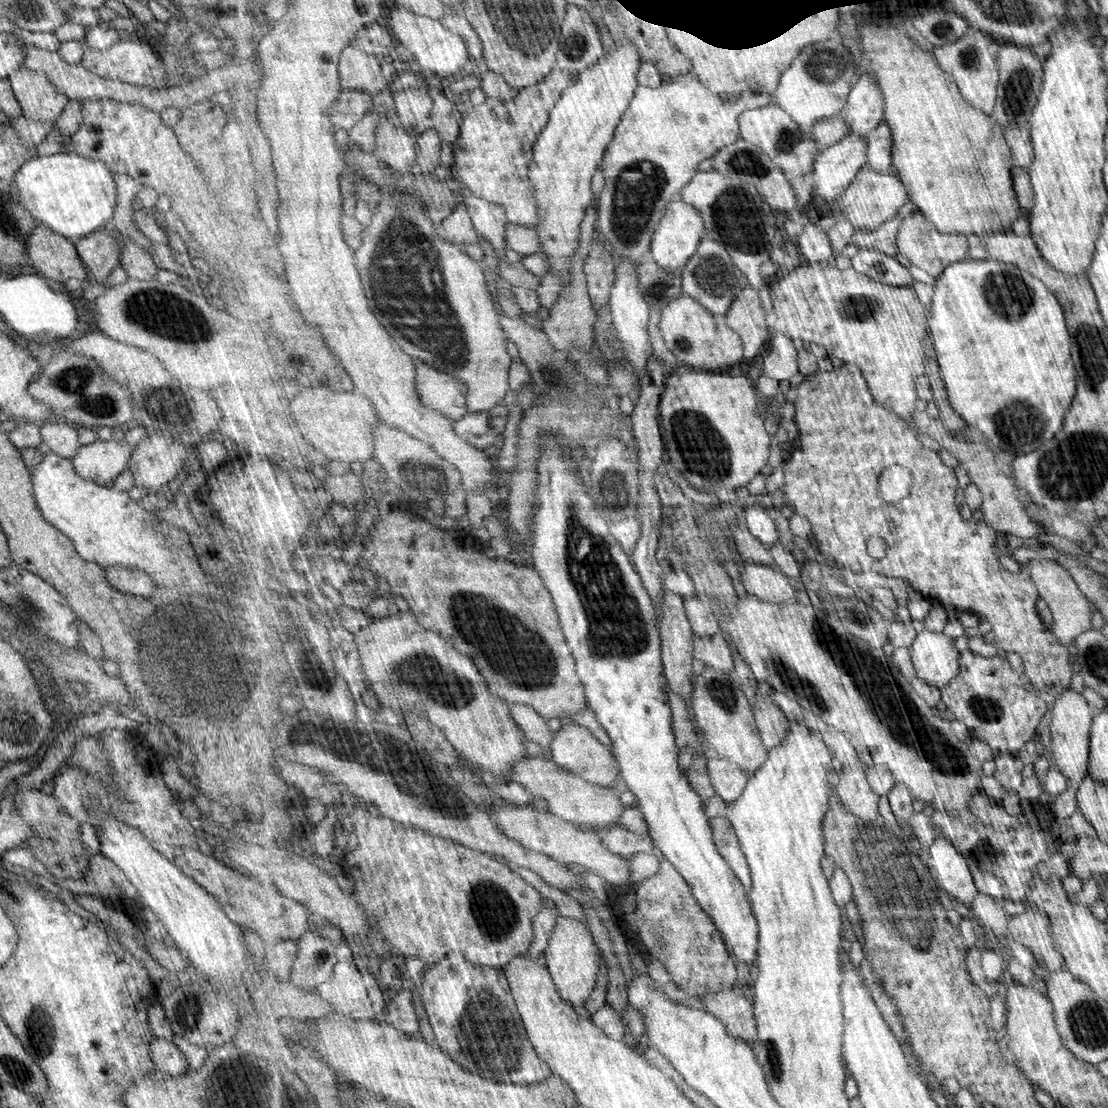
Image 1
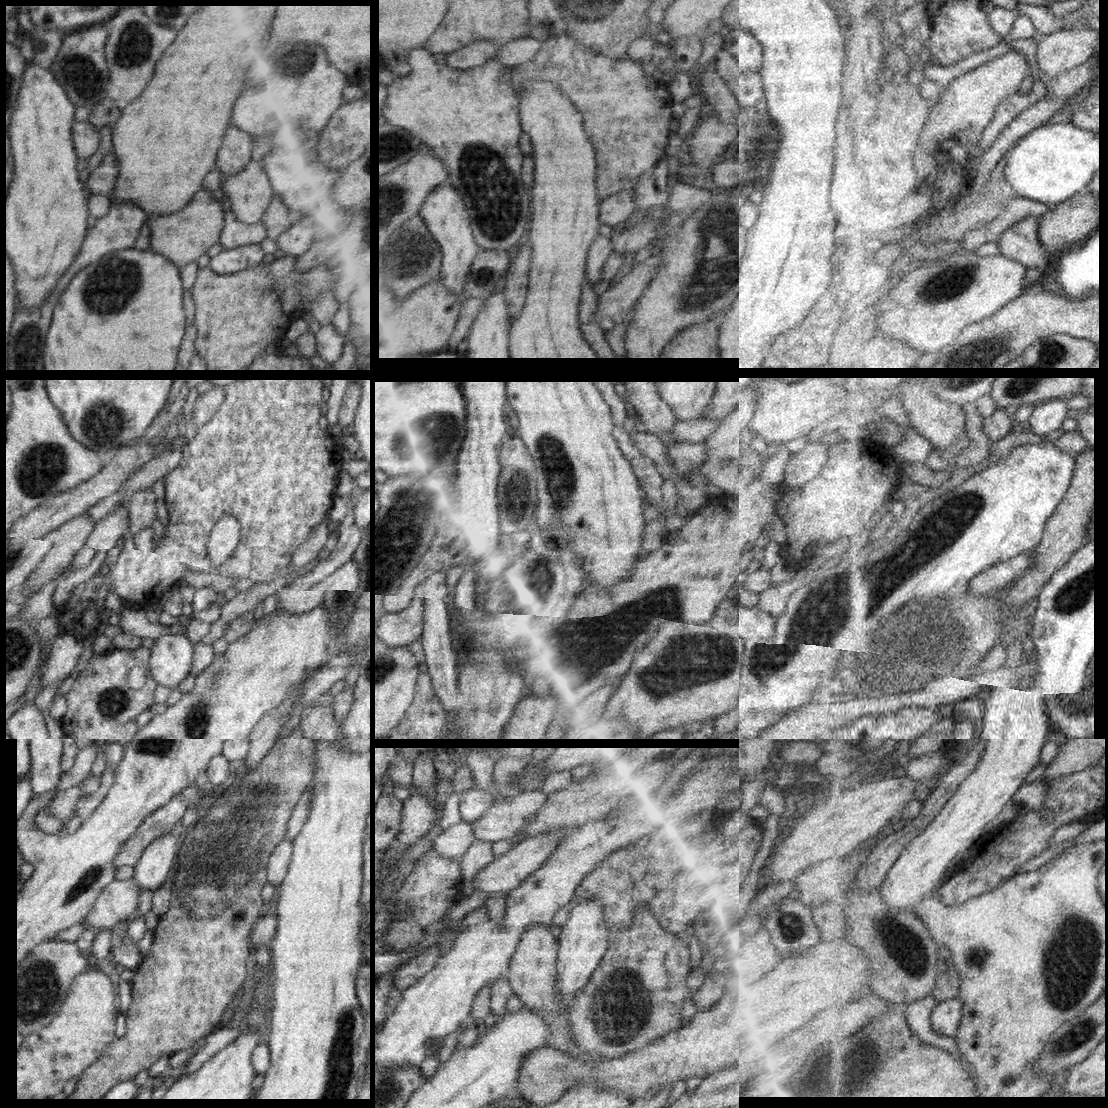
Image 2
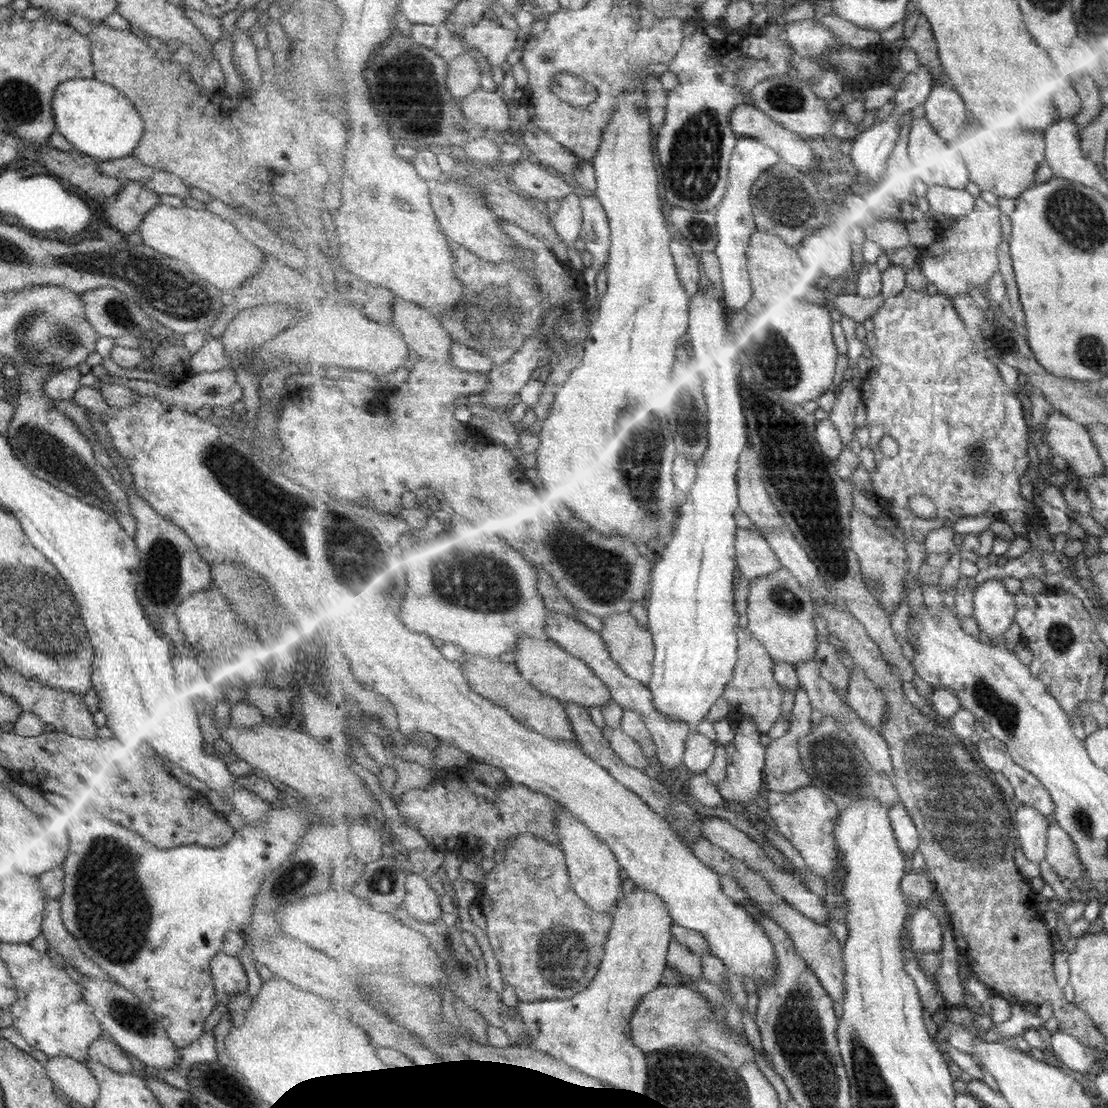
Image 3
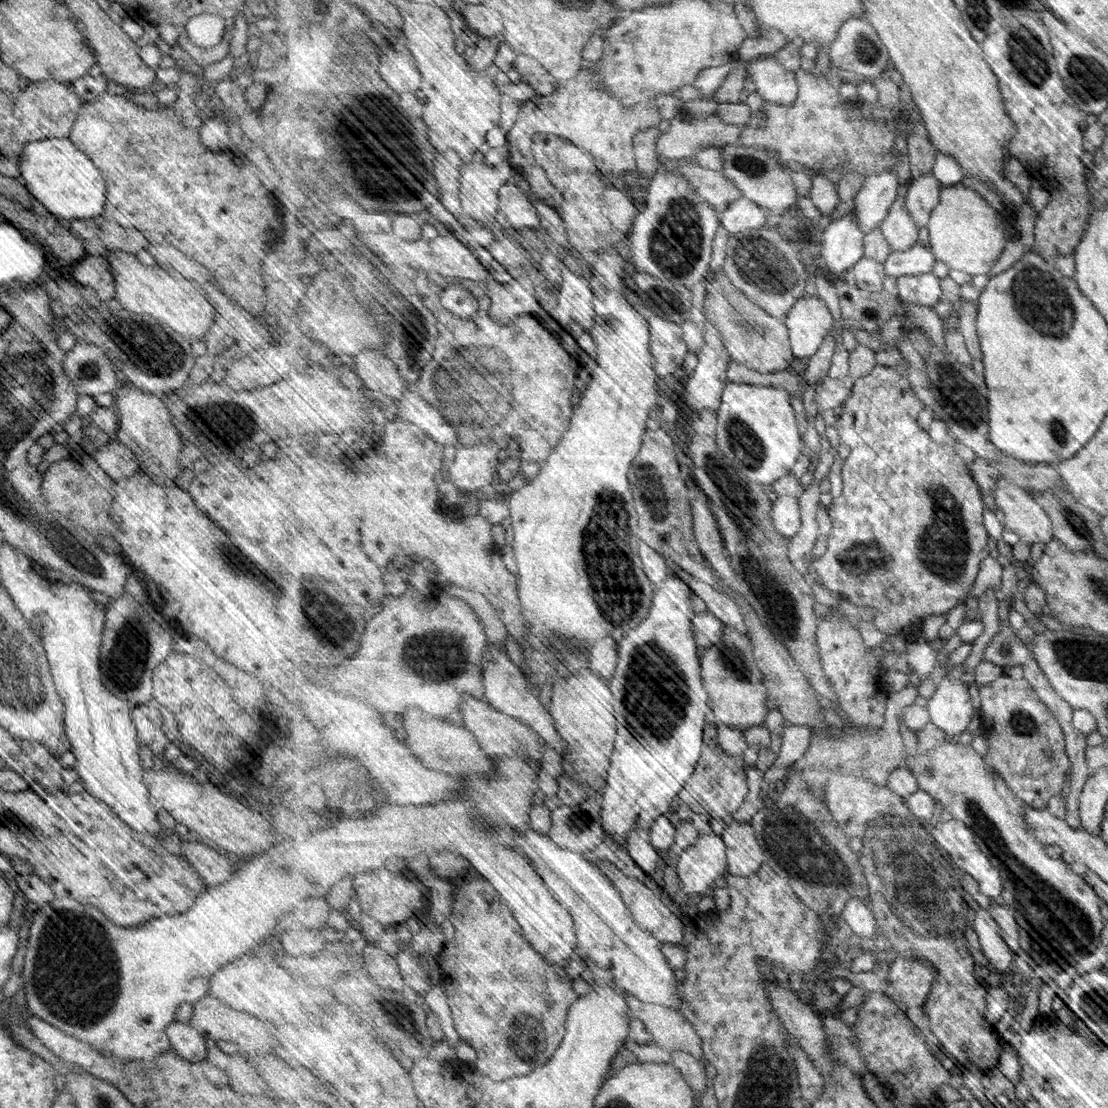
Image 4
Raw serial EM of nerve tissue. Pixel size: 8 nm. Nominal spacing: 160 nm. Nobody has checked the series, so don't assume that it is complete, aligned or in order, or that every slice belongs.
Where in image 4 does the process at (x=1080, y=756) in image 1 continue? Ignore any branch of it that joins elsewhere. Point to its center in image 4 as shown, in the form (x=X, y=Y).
(x=1099, y=785)

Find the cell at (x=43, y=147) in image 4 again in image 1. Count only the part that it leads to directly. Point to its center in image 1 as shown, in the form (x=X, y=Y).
(x=72, y=195)

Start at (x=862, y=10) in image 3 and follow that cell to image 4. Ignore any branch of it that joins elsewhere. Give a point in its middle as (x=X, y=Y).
(x=859, y=49)

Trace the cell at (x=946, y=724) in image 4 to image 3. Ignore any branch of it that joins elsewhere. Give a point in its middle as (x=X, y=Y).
(x=996, y=609)

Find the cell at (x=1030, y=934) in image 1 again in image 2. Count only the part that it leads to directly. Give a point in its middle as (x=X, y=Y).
(x=117, y=900)

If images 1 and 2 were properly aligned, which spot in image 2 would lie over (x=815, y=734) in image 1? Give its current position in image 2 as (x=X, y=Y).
(x=286, y=719)

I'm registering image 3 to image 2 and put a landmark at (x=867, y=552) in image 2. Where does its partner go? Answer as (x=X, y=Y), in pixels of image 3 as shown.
(x=306, y=492)

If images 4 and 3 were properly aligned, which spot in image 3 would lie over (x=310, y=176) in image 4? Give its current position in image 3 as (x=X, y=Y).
(x=328, y=112)

